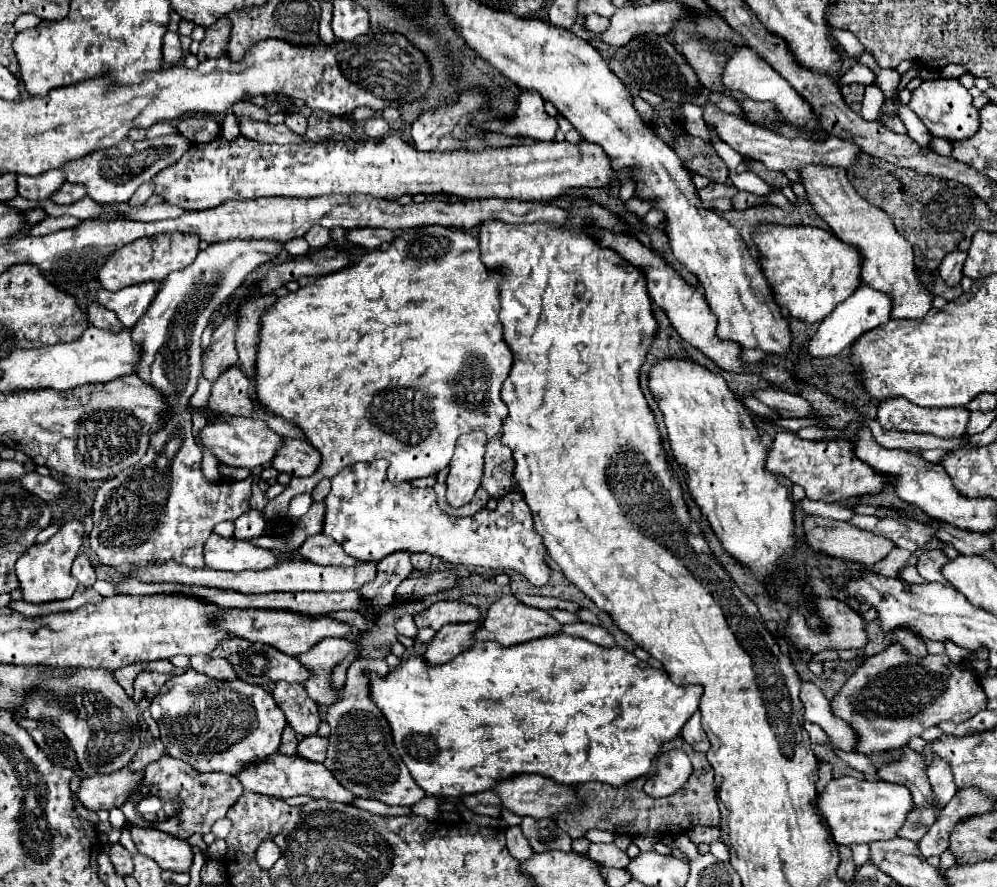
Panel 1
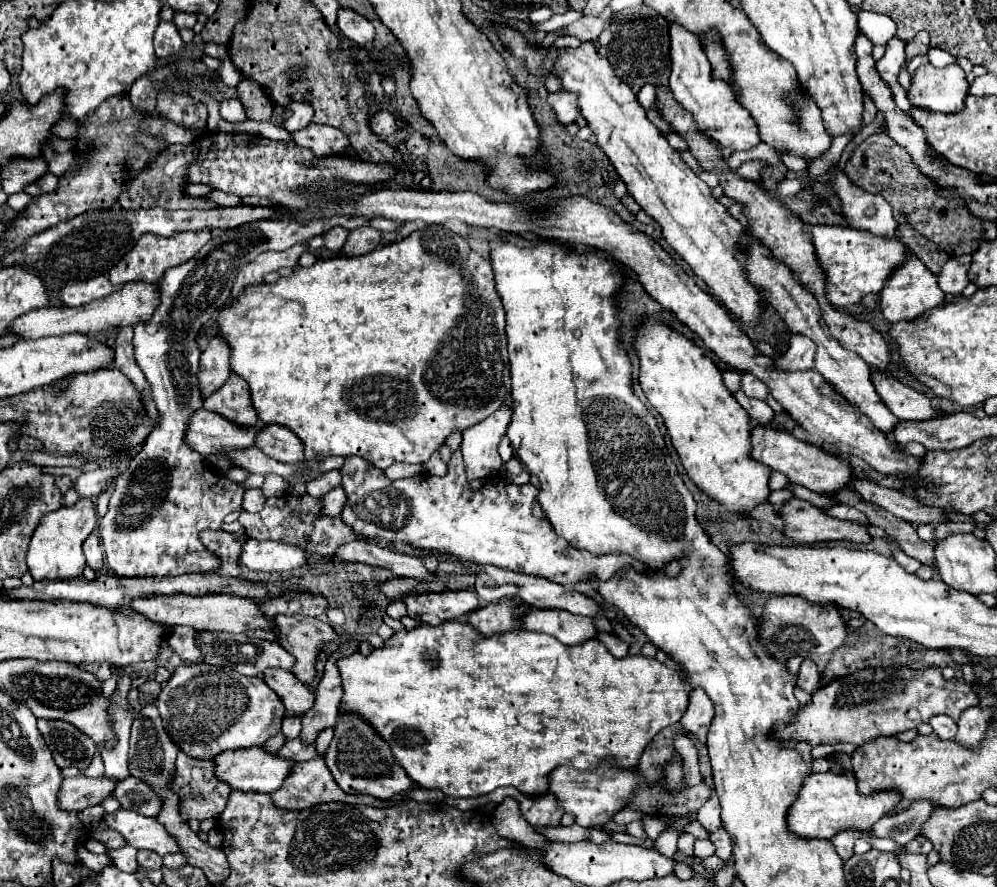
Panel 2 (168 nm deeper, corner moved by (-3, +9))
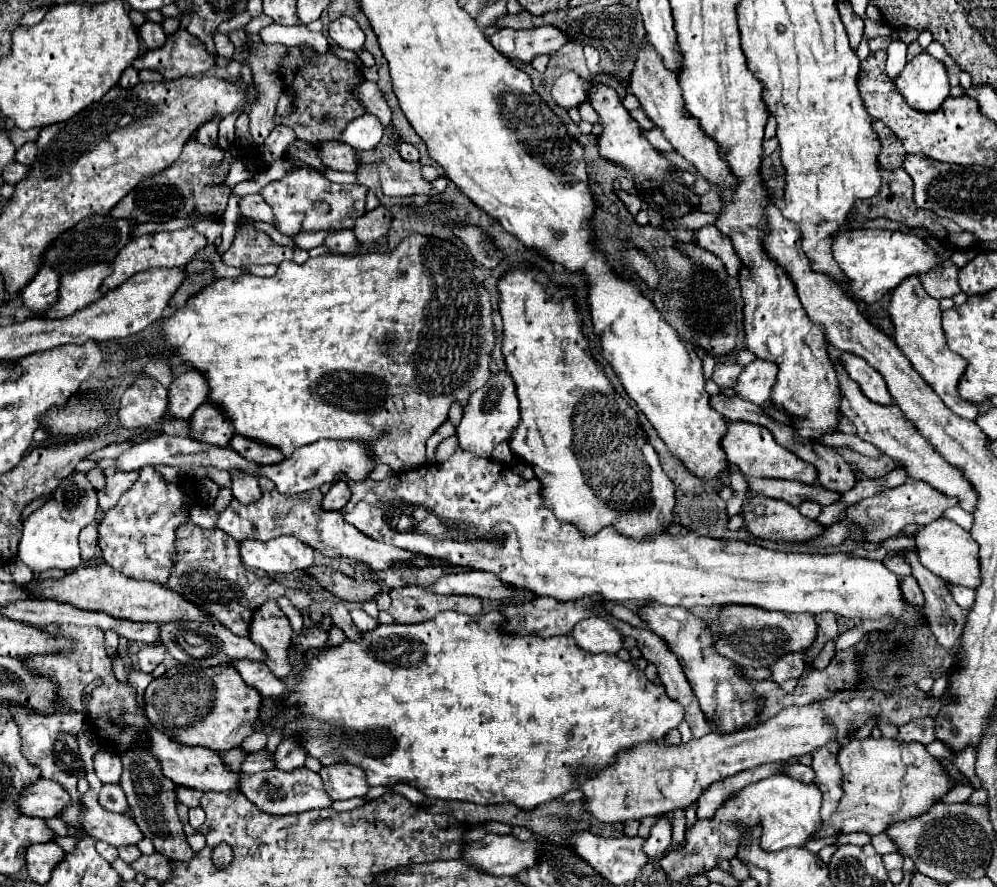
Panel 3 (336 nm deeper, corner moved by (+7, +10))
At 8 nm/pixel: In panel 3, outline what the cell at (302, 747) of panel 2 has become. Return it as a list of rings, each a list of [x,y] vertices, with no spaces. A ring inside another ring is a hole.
[[[261,749],[261,751],[249,753],[249,755],[245,757],[245,761],[243,761],[243,765],[241,765],[241,773],[247,773],[247,775],[251,775],[251,773],[261,773],[261,771],[273,769],[273,765],[275,765],[273,755],[269,755],[265,749]]]

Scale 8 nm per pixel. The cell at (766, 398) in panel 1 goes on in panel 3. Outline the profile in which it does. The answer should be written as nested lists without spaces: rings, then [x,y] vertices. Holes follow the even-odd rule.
[[[723,361],[715,365],[711,379],[719,385],[719,387],[733,387],[733,381],[737,379],[737,375],[741,373],[741,365],[733,363],[733,361]]]

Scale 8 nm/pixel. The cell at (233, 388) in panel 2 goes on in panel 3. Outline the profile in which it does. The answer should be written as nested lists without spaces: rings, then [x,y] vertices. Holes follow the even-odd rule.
[[[203,403],[197,407],[197,411],[189,419],[189,429],[191,429],[191,439],[209,443],[215,447],[227,447],[229,439],[233,437],[233,425],[213,409],[213,405]]]

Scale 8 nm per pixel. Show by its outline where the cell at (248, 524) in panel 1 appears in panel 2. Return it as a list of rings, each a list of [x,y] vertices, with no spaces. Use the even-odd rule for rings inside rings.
[[[253,488],[253,490],[247,490],[247,494],[243,496],[243,510],[245,512],[259,512],[265,504],[265,496],[259,488]]]

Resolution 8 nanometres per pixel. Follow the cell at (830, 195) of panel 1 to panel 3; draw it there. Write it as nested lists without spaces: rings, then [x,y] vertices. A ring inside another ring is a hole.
[[[907,277],[897,289],[893,289],[889,313],[891,313],[893,325],[895,325],[895,343],[905,353],[905,357],[911,361],[915,371],[929,383],[929,387],[943,399],[943,403],[955,415],[975,421],[981,413],[979,405],[963,401],[957,393],[957,385],[961,381],[961,375],[965,373],[967,361],[947,347],[945,333],[941,329],[939,301],[929,297],[925,293],[925,289],[921,289],[919,277]]]

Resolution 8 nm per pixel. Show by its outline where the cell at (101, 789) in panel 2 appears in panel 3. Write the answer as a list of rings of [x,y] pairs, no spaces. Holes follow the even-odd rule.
[[[39,779],[25,787],[19,797],[19,811],[27,817],[51,819],[61,813],[61,809],[69,805],[69,795],[49,779]]]

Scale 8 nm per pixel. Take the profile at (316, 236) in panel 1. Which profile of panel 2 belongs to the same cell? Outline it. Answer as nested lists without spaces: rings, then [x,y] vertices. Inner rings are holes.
[[[333,226],[327,232],[323,232],[323,242],[327,250],[339,250],[339,246],[343,246],[347,238],[347,230],[341,226]]]

